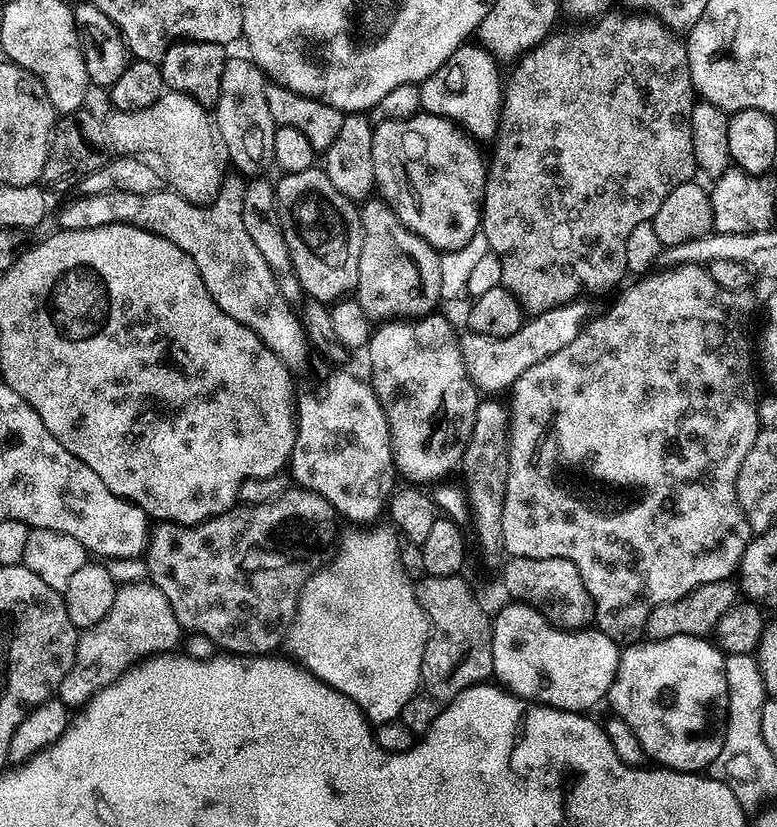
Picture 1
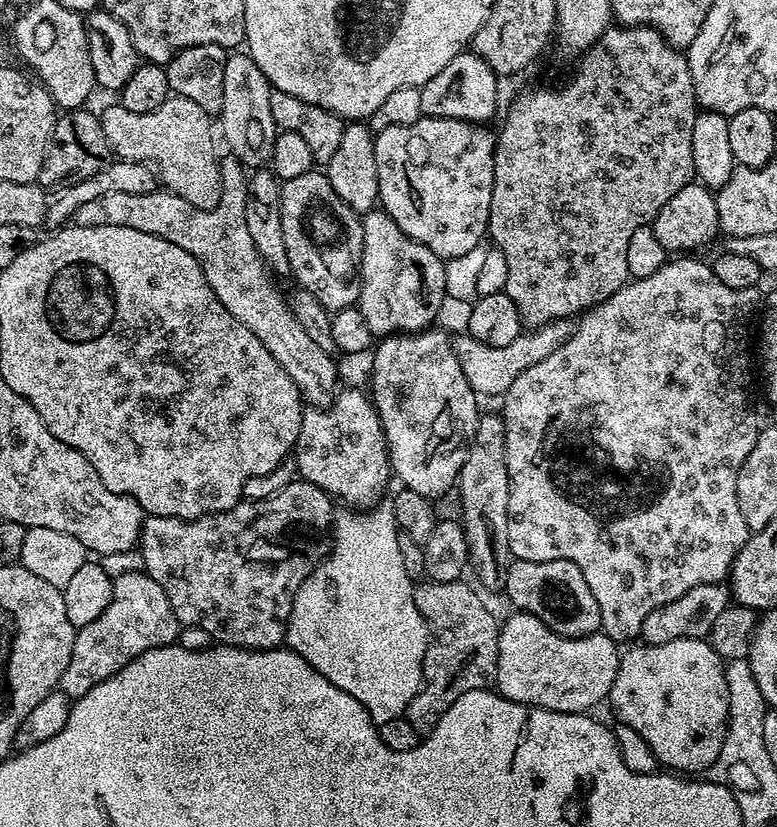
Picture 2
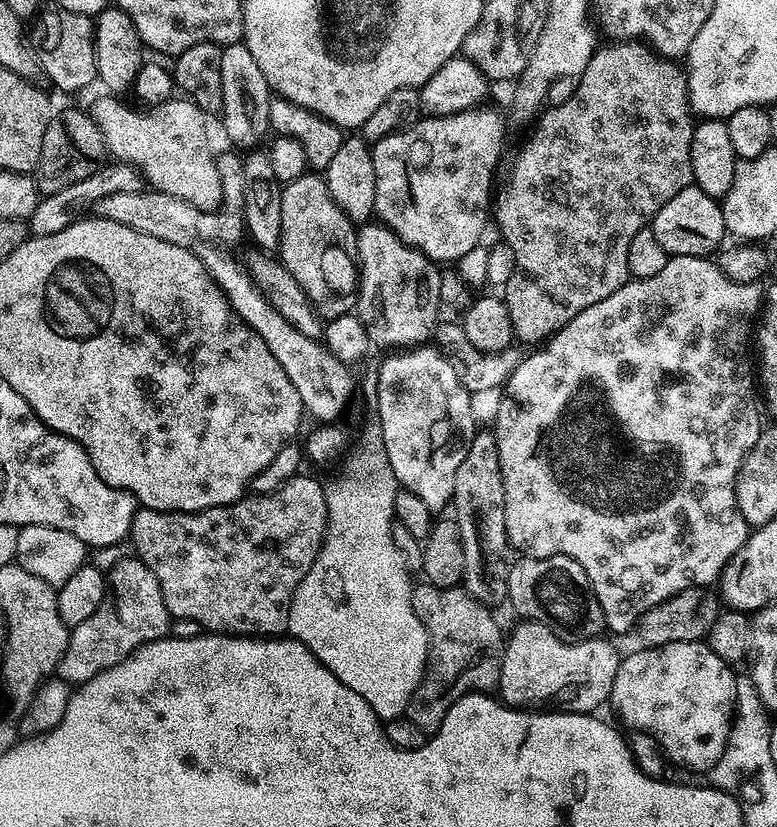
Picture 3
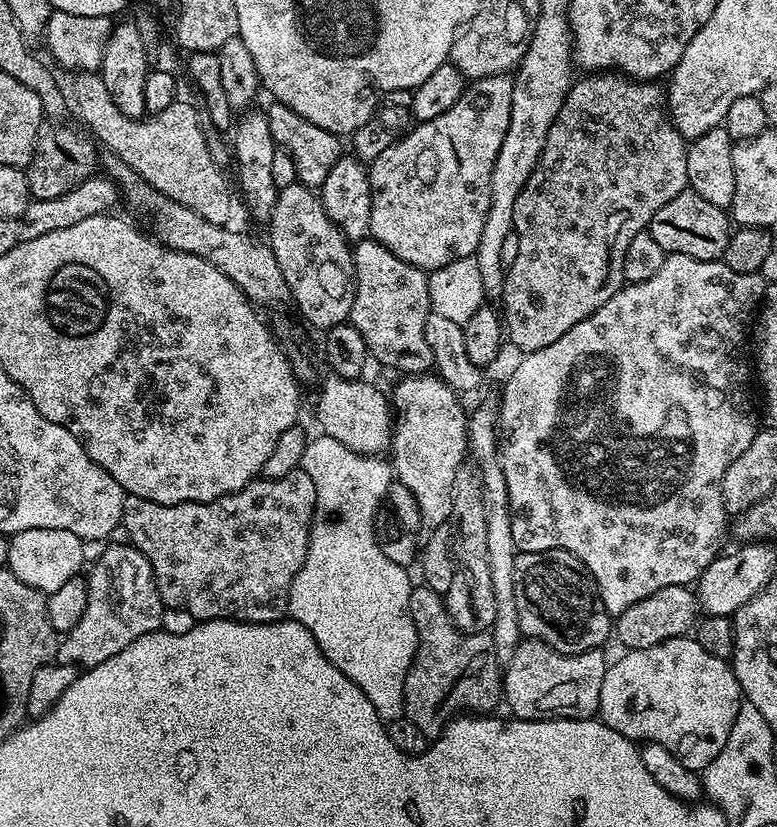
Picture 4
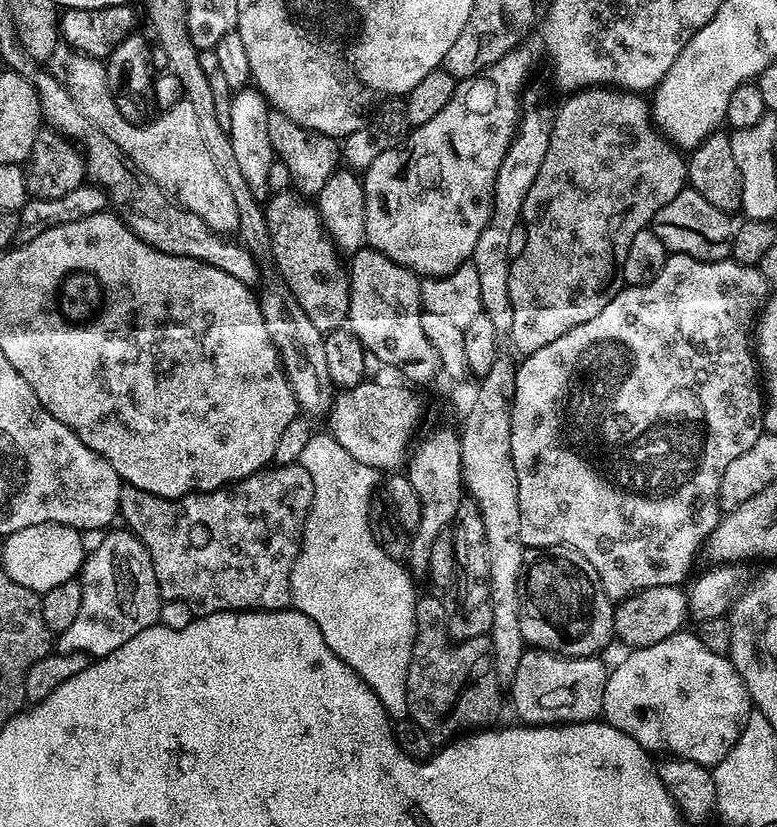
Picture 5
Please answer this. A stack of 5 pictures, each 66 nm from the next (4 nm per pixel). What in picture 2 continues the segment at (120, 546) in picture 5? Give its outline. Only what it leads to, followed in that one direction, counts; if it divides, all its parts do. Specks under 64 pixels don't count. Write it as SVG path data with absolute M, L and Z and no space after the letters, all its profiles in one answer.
M143 570L124 572L112 581L112 601L90 626L78 629L74 638L74 650L70 664L62 674L59 691L69 698L85 696L90 689L122 670L131 660L137 660L146 650L161 648L177 643L176 635L182 632L182 625L176 619L162 586L154 582Z

